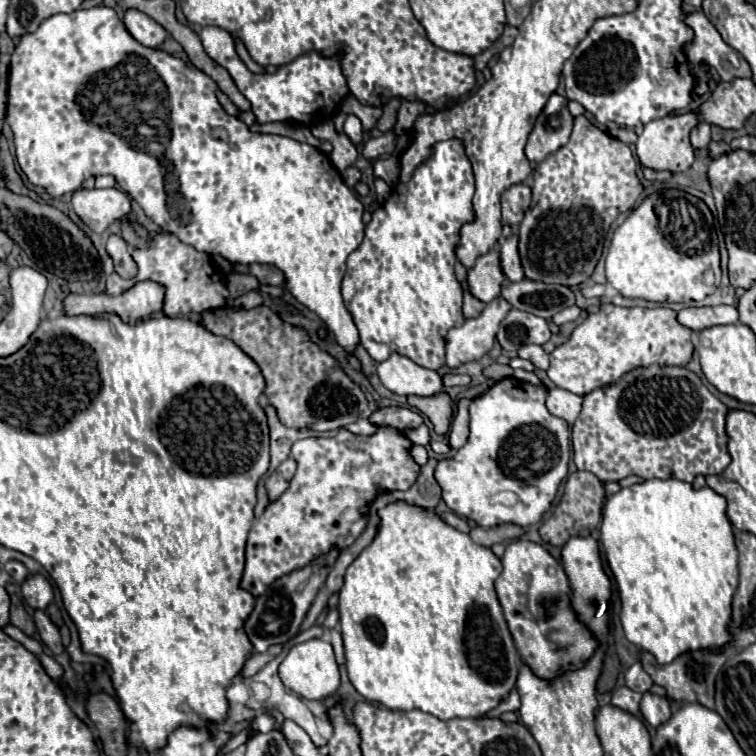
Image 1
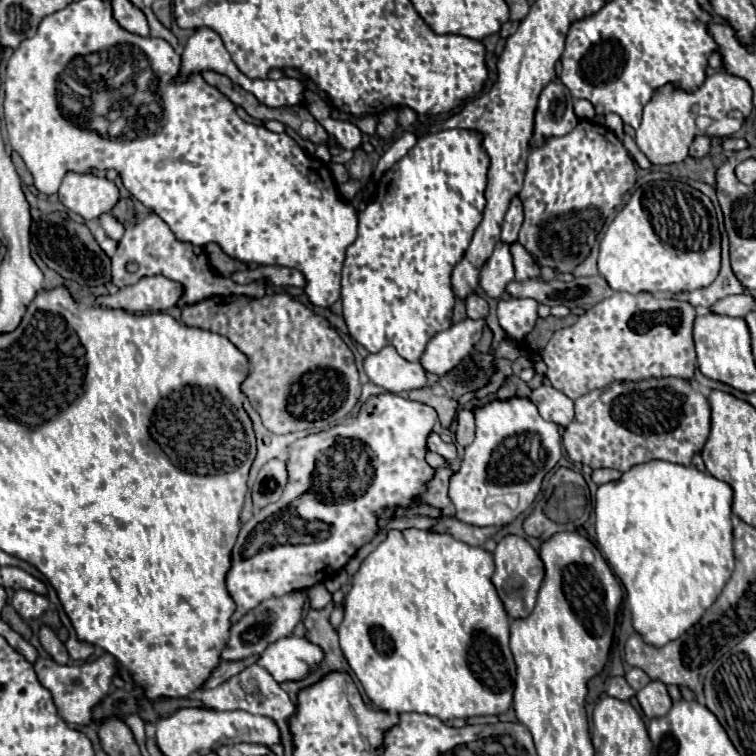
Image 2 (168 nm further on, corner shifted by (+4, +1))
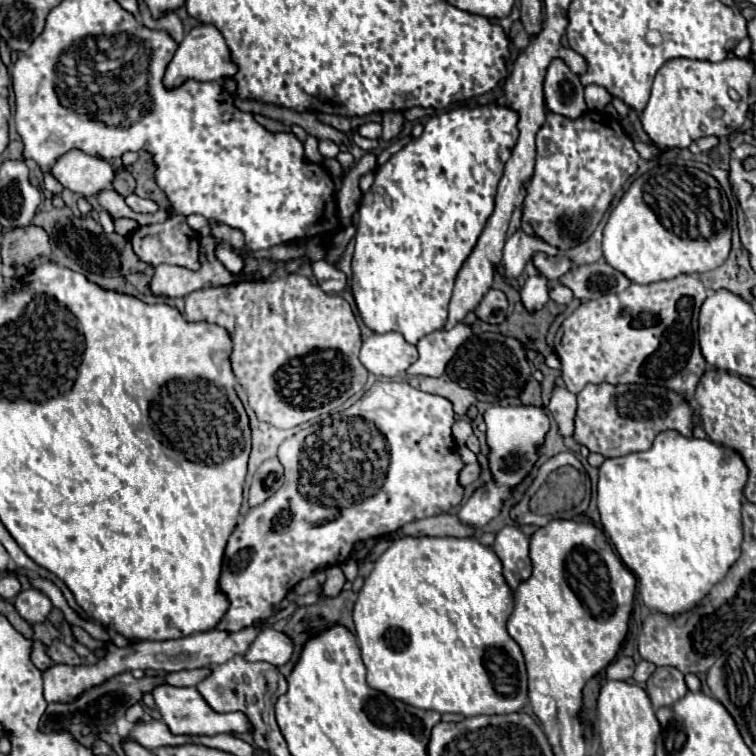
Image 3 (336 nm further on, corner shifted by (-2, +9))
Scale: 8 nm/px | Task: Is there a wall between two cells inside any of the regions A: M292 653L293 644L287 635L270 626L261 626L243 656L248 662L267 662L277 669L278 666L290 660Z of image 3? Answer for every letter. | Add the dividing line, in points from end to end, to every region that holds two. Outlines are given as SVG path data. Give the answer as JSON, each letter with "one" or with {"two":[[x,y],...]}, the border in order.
{"A":"one"}

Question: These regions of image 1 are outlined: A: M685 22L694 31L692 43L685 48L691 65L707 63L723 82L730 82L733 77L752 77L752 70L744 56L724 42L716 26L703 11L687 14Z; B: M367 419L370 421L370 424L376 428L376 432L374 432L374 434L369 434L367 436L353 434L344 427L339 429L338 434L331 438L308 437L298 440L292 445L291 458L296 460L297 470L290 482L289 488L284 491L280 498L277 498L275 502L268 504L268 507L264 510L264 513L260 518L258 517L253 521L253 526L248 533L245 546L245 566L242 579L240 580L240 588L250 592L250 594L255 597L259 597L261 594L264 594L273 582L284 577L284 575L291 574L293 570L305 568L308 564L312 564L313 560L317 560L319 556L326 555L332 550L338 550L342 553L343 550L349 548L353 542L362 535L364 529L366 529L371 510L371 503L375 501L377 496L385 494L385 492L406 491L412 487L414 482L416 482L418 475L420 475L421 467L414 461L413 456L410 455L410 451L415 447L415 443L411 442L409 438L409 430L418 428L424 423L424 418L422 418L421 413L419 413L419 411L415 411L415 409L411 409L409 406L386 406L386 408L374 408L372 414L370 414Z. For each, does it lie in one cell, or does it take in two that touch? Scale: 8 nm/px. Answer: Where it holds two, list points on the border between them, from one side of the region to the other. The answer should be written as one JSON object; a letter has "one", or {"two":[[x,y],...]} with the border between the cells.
{"A":"one","B":"one"}

